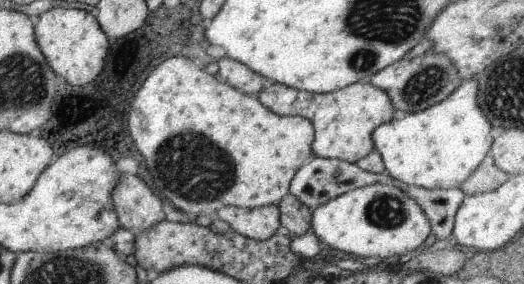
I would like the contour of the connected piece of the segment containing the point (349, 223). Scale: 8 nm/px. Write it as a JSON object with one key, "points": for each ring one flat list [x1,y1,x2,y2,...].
{"points":[[373,184,345,192,311,209,311,233,333,250,357,258,393,258,422,246,430,226,423,210,403,190,391,184]]}

